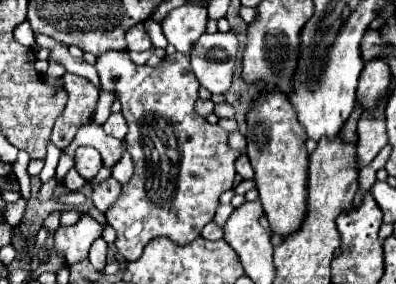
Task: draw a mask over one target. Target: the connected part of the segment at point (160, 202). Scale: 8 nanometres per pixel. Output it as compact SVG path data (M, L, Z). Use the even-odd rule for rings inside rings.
M107 51L97 57L95 63L101 89L115 91L123 105L121 113L127 119L129 133L125 137L129 153L135 163L133 177L123 185L121 197L115 201L111 209L107 209L105 217L109 225L117 231L115 247L127 259L135 261L141 257L143 247L155 237L169 237L173 243L191 243L201 235L201 229L213 219L215 209L219 205L221 193L233 187L235 179L235 159L239 159L245 149L229 147L229 137L219 125L207 123L203 117L195 115L195 101L199 91L199 81L191 75L189 55L165 55L157 67L135 65L125 51Z

